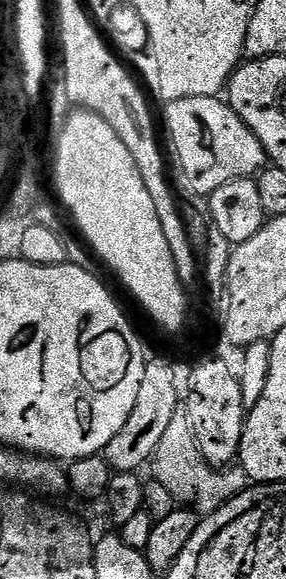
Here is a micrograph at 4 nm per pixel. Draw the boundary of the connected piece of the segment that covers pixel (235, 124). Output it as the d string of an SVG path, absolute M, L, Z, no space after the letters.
M205 96L204 98L180 98L171 100L166 108L166 132L170 135L170 148L174 151L174 160L182 171L182 180L190 192L202 198L208 198L224 182L244 180L257 177L263 168L267 167L266 151L260 146L260 138L248 130L245 122L230 109L229 103L218 96Z

